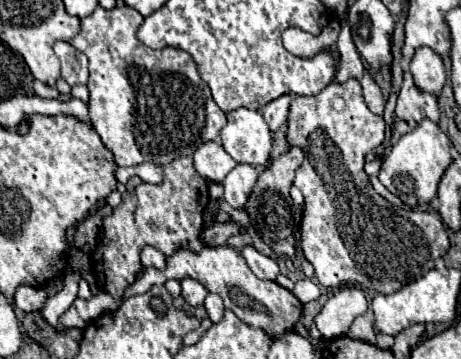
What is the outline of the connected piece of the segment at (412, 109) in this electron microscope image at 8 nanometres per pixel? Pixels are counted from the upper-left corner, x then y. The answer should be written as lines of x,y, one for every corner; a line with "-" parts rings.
408,70
404,72
404,82
402,82
402,88
398,92
396,116
406,120
410,126
416,126
424,118
430,118
432,122
438,122
438,116
440,116
436,96
420,92
414,86
412,74

